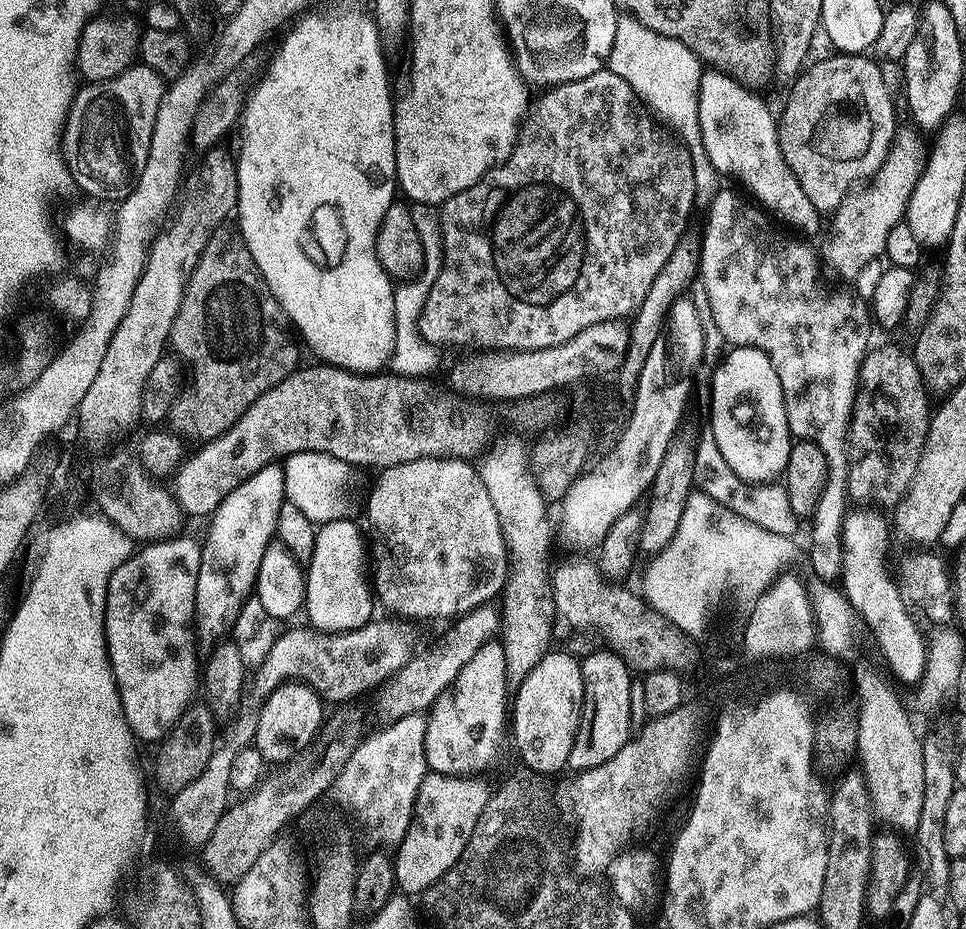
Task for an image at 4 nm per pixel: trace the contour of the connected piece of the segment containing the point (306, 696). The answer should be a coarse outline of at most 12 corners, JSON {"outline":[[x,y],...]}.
{"outline":[[307,684],[259,705],[254,746],[291,761],[317,739],[325,701]]}

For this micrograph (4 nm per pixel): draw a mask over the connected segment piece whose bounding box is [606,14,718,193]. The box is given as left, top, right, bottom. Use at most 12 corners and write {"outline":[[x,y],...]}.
{"outline":[[624,14],[606,67],[693,144],[696,187],[718,174],[698,126],[700,57]]}

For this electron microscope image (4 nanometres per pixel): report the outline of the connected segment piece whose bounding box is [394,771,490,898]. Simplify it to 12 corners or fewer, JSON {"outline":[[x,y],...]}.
{"outline":[[434,771],[394,852],[396,887],[427,892],[459,862],[490,797]]}

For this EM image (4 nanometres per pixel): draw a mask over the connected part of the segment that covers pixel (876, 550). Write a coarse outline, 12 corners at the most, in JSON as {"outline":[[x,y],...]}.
{"outline":[[844,518],[843,595],[900,680],[928,647],[888,574],[888,526]]}

